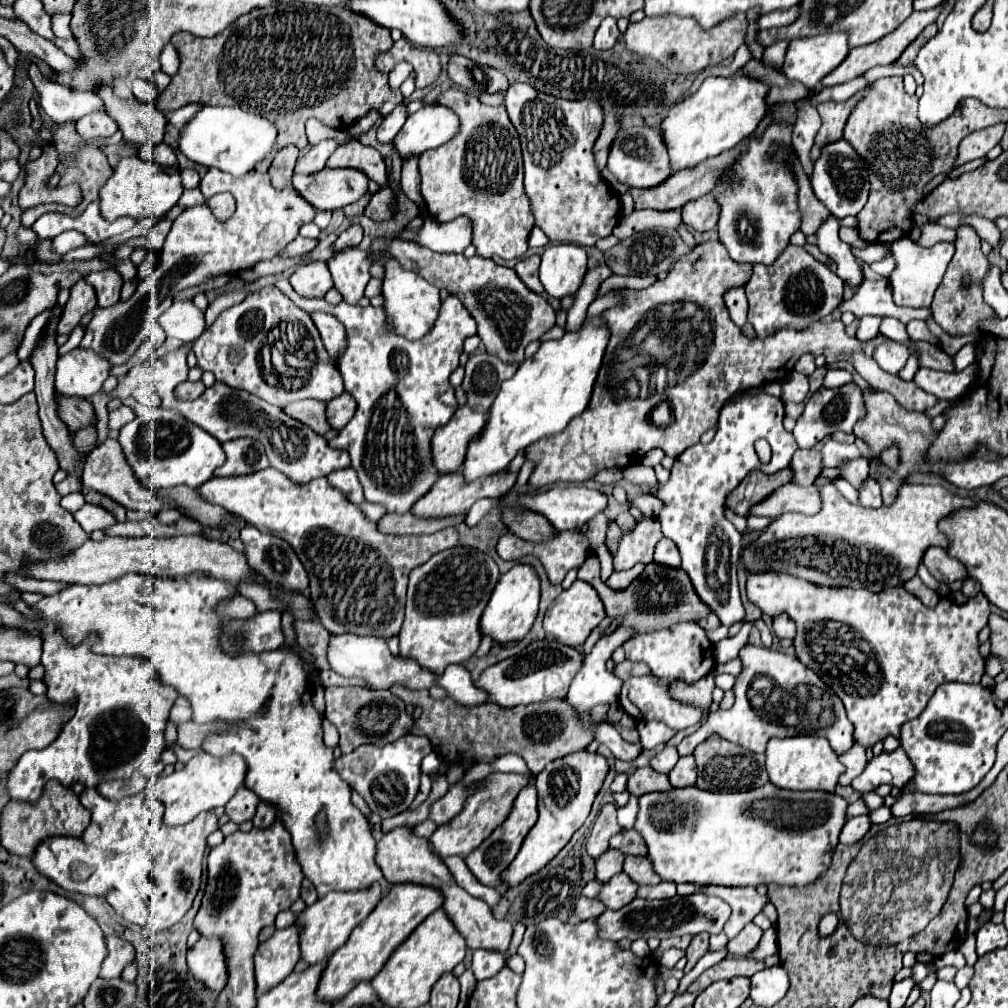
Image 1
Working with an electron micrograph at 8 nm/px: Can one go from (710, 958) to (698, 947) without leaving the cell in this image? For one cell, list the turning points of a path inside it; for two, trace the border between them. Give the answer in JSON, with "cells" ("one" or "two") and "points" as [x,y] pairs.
{"cells":"two","points":[[684,973],[690,972],[697,965],[697,962],[709,950]]}

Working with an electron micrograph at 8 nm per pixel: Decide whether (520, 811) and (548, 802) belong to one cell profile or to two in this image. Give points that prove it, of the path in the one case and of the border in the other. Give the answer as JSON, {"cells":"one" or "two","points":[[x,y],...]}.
{"cells":"two","points":[[501,888],[500,873],[504,873],[505,868],[516,858],[525,836],[538,820],[538,792],[535,784]]}

